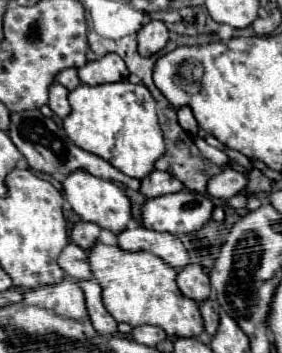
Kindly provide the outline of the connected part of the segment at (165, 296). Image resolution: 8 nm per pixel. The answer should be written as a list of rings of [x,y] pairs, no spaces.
[[[97,243],[89,253],[89,265],[93,277],[103,287],[103,303],[107,311],[131,327],[137,325],[157,325],[169,337],[197,337],[205,331],[199,313],[199,303],[185,297],[175,283],[175,269],[153,253],[137,251],[129,253],[117,245],[107,247]]]

